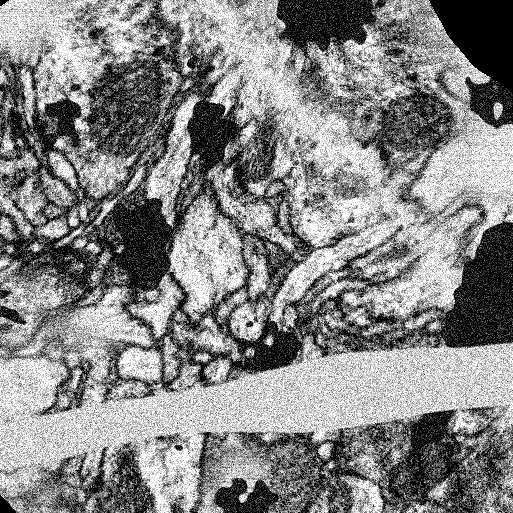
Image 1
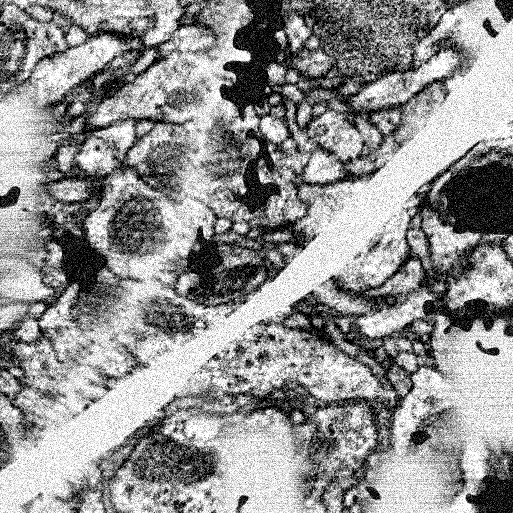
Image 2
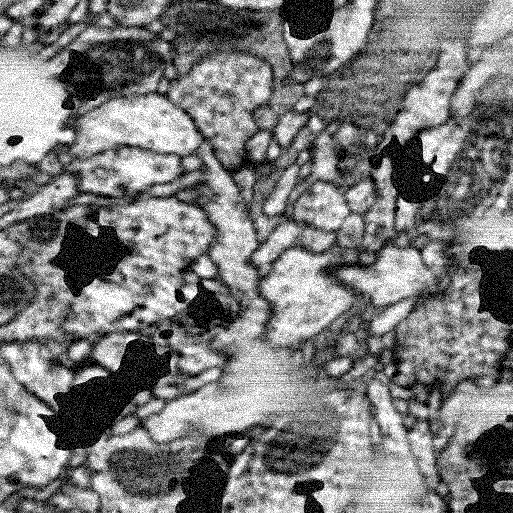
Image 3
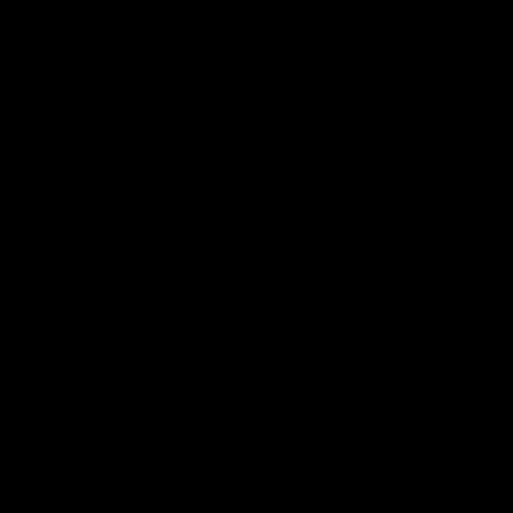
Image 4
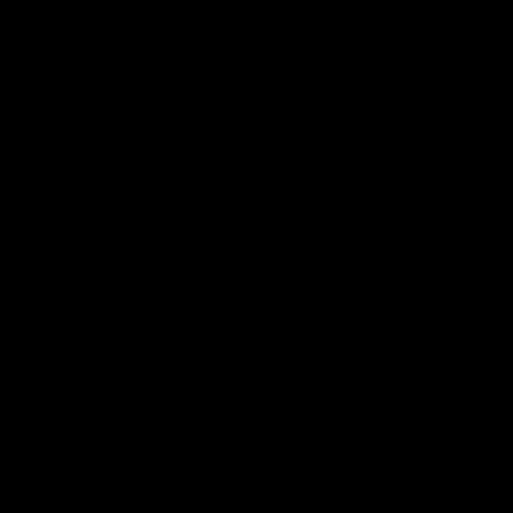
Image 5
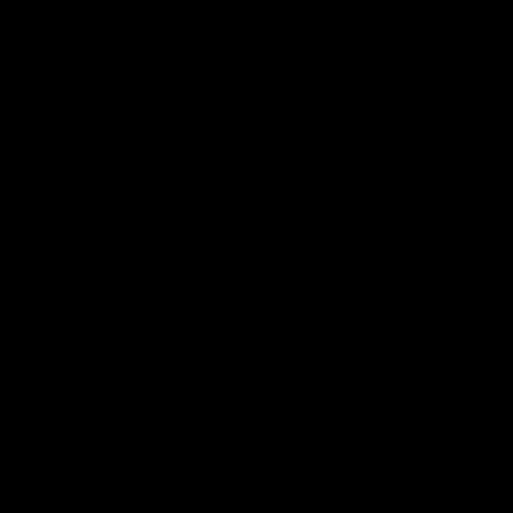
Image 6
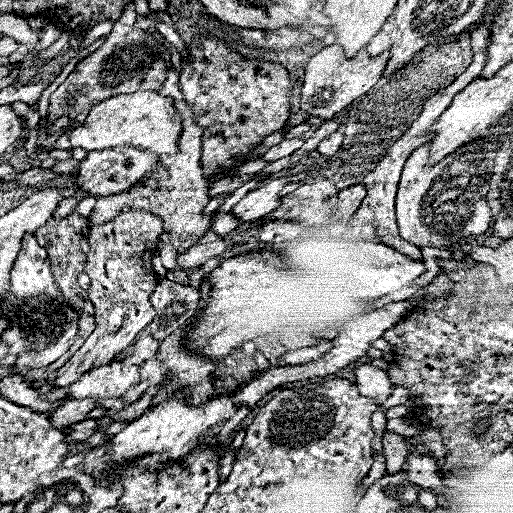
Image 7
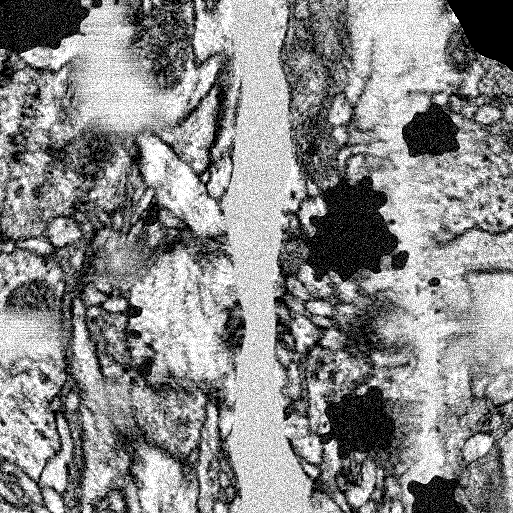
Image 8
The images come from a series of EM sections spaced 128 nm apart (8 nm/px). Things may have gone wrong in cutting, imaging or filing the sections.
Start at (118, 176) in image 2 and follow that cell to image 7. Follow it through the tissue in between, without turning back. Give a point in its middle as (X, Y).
(122, 273)

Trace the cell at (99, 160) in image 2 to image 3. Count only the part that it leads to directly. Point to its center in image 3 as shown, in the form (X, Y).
(47, 202)

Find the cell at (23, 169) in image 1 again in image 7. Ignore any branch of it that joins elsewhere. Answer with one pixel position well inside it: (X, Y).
(395, 447)

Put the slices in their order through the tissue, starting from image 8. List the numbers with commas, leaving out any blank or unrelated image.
8, 7, 3, 1, 2

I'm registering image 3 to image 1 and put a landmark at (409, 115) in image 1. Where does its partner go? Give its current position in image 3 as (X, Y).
(44, 239)

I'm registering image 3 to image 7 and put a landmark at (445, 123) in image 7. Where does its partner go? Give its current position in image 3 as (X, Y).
(437, 121)

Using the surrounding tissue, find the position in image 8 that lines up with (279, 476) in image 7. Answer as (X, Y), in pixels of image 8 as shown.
(10, 367)

